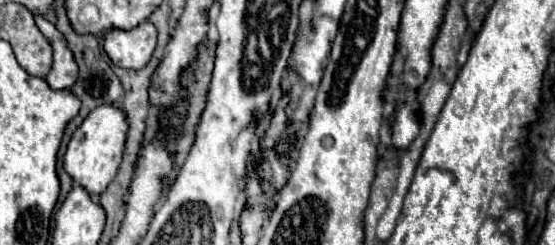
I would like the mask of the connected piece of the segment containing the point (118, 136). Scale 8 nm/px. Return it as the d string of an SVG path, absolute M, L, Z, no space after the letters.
M102 105L90 111L84 123L74 131L64 155L64 169L74 179L74 183L80 183L90 195L104 193L122 163L126 131L126 115L122 115L122 109L118 109L116 105Z

